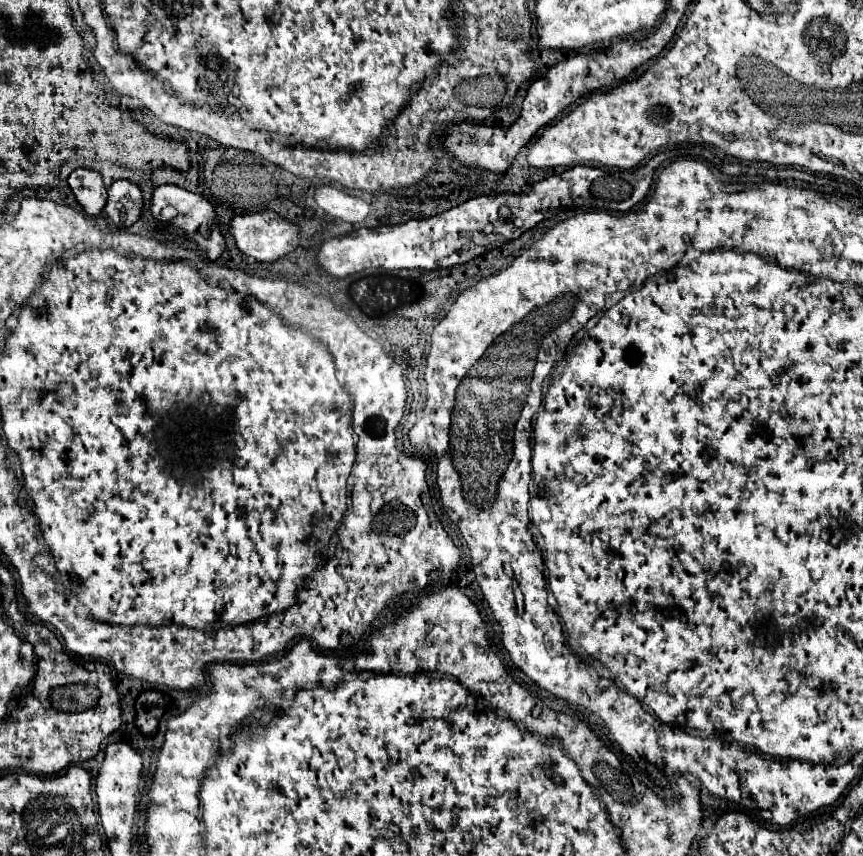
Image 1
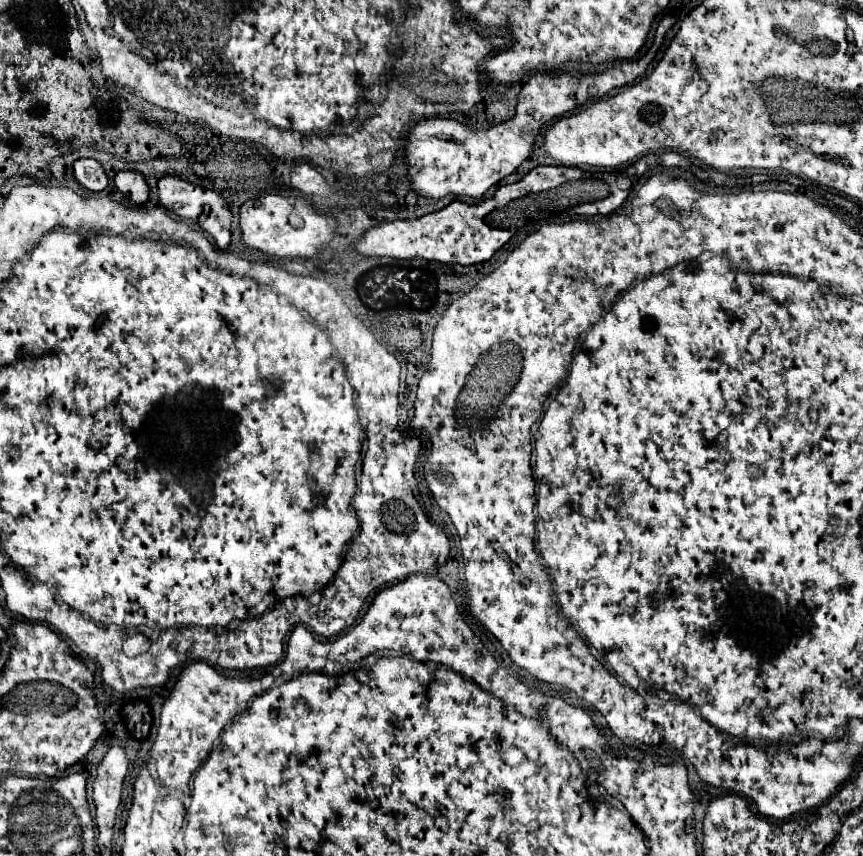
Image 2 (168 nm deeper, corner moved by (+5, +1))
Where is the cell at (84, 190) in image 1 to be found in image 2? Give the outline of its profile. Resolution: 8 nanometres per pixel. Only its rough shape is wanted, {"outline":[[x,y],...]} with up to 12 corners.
{"outline":[[93,158],[75,162],[75,178],[91,192],[107,188],[103,166]]}

